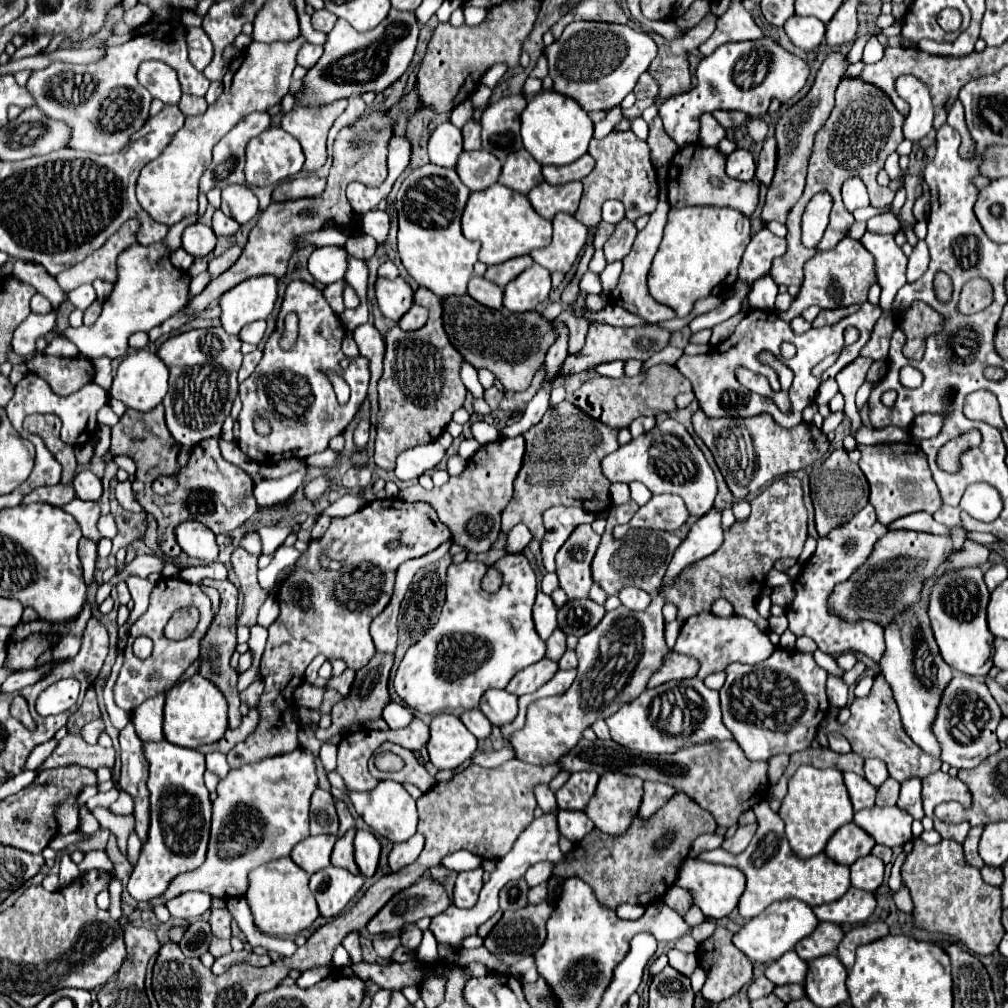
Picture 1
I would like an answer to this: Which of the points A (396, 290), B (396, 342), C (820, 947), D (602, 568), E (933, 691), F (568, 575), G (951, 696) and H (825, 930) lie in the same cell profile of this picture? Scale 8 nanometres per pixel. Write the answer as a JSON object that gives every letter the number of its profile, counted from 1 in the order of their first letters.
{"A":1,"B":2,"C":3,"D":4,"E":5,"F":6,"G":7,"H":3}

